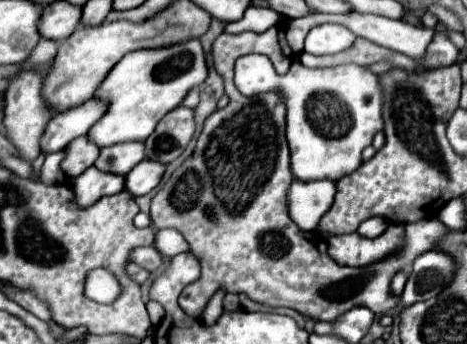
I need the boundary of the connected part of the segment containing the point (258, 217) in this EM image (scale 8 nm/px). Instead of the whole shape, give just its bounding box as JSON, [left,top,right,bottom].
[150,26,447,322]

